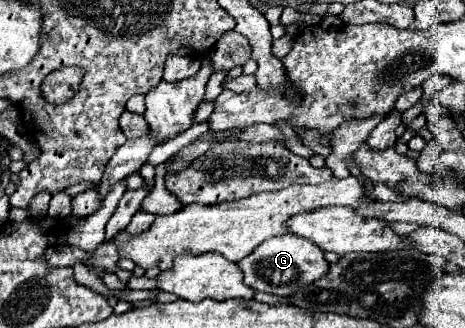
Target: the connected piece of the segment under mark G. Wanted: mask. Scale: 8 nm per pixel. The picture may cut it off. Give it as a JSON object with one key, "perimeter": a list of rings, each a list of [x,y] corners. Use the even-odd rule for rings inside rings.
{"perimeter":[[[295,234],[265,240],[265,244],[261,244],[255,252],[241,258],[237,262],[237,266],[241,268],[243,282],[249,288],[267,292],[267,294],[275,294],[275,296],[289,296],[289,292],[293,292],[293,288],[311,284],[313,280],[319,280],[321,276],[325,276],[325,272],[329,270],[329,264],[323,258],[323,250],[317,248],[311,240],[295,236]]]}

